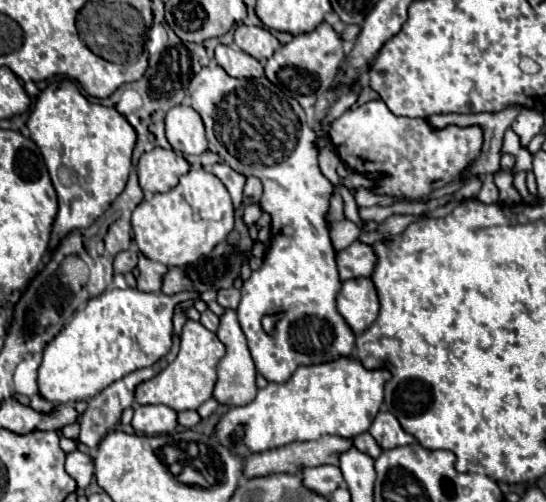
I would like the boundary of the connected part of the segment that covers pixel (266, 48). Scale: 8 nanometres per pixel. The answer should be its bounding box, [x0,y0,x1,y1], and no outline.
[234,25,280,61]

